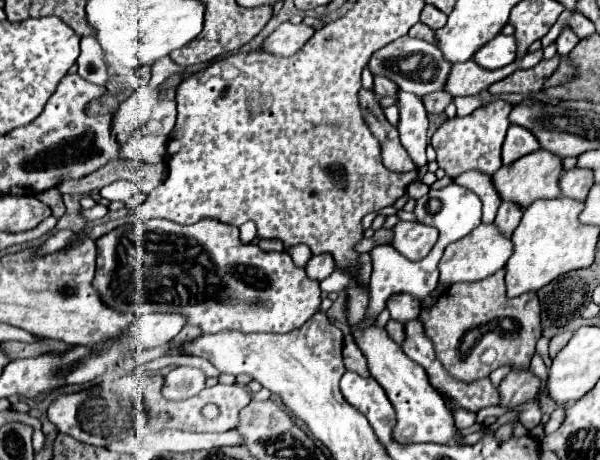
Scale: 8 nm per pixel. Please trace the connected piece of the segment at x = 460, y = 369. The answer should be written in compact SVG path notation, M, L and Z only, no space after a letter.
M505 270L471 284L453 284L433 308L421 310L425 334L435 344L435 354L445 370L461 380L473 382L489 376L495 368L511 364L515 370L529 368L539 332L539 298L527 292L515 300L505 294Z

